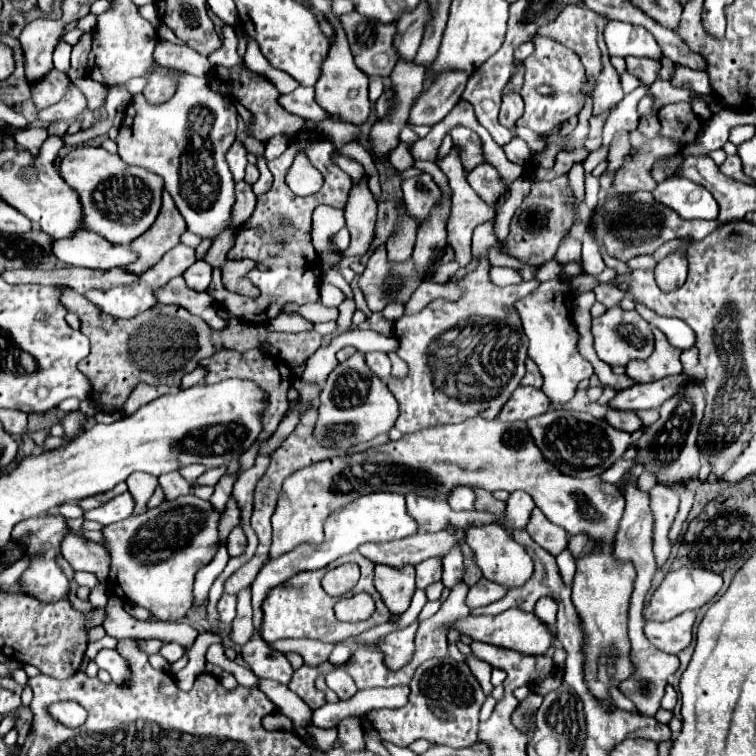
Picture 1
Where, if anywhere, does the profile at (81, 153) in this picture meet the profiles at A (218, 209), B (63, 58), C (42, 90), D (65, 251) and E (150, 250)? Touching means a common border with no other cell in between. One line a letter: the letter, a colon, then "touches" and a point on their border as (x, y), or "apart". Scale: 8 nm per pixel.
A: touches (142, 167)
B: apart
C: apart
D: touches (105, 238)
E: touches (155, 218)

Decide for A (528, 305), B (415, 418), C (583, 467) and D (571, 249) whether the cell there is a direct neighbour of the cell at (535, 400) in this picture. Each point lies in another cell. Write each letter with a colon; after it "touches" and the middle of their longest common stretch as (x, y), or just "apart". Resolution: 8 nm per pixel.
A: touches (546, 395)
B: touches (508, 399)
C: touches (539, 414)
D: apart

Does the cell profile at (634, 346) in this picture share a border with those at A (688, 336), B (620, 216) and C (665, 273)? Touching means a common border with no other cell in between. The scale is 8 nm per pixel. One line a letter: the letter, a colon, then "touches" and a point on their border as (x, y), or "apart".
A: touches (643, 318)
B: apart
C: apart

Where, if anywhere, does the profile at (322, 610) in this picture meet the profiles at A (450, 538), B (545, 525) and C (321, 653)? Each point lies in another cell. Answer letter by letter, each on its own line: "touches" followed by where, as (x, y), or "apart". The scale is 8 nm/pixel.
A: touches (365, 557)
B: apart
C: touches (303, 638)

